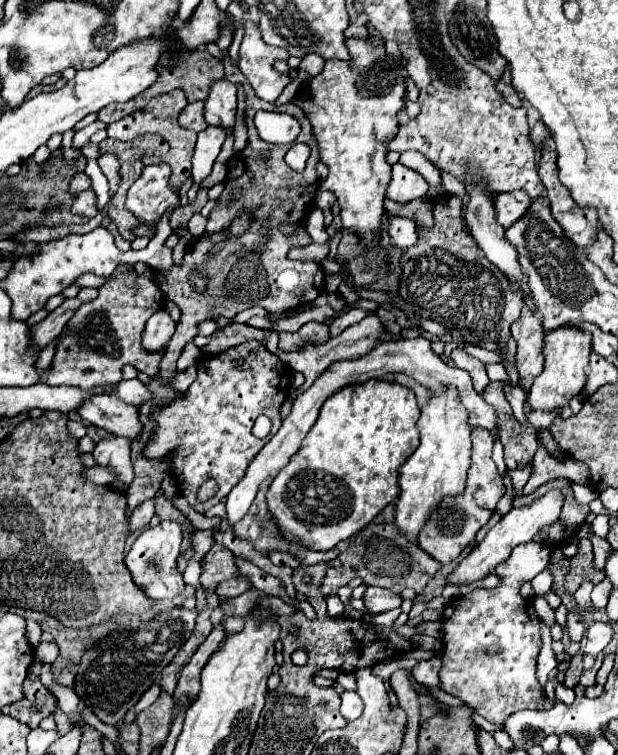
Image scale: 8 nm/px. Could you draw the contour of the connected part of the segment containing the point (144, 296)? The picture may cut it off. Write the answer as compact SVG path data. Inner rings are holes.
M147 269L145 275L137 275L135 271L119 275L99 289L97 299L79 307L75 317L67 323L69 331L57 347L47 385L79 385L81 389L89 389L91 385L117 383L121 381L121 369L125 365L133 365L147 375L159 373L165 351L147 351L141 345L147 319L165 303L165 297L151 281L151 275L155 275L153 269Z

